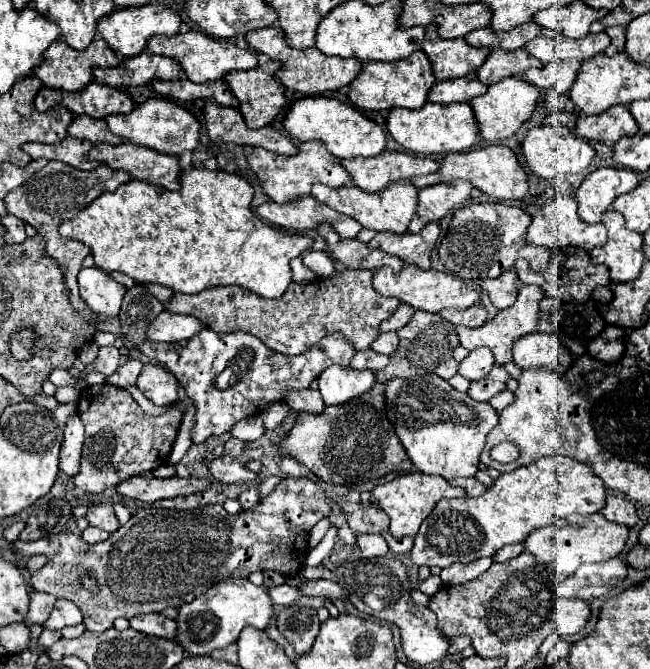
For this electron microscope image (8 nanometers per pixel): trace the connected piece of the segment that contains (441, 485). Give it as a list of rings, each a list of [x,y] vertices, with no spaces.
[[[412,472],[398,476],[386,484],[380,484],[372,490],[372,496],[376,498],[380,510],[384,510],[390,516],[390,534],[394,538],[404,538],[404,536],[414,536],[416,530],[420,528],[420,522],[432,512],[436,502],[444,496],[464,496],[464,490],[450,486],[444,478],[440,476],[428,476],[422,472]]]

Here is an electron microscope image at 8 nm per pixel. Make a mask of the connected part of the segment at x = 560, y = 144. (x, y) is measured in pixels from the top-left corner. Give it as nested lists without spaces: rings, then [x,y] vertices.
[[[554,124],[554,126],[536,126],[530,128],[526,138],[522,140],[522,152],[526,156],[526,164],[528,168],[538,176],[538,178],[554,178],[560,172],[582,172],[590,166],[592,158],[594,158],[594,148],[582,140],[576,138],[572,134],[570,128],[566,128],[564,124]]]

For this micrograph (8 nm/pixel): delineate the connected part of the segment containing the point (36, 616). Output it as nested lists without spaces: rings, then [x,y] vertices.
[[[30,588],[30,600],[34,600],[34,604],[30,606],[26,618],[24,618],[24,624],[26,626],[32,626],[32,624],[44,624],[54,608],[54,602],[58,600],[56,596],[52,594],[44,594],[44,592],[38,592],[38,590],[32,590]]]

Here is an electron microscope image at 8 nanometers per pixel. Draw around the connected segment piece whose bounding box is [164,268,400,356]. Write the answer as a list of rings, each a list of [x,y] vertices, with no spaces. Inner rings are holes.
[[[342,270],[330,278],[316,278],[308,284],[288,286],[280,298],[260,298],[240,286],[216,286],[200,294],[174,294],[164,306],[176,314],[192,314],[216,332],[248,332],[264,340],[274,352],[294,356],[306,352],[316,342],[332,332],[340,332],[356,350],[368,350],[380,334],[380,322],[386,320],[396,308],[398,298],[380,296],[372,288],[370,270]]]

